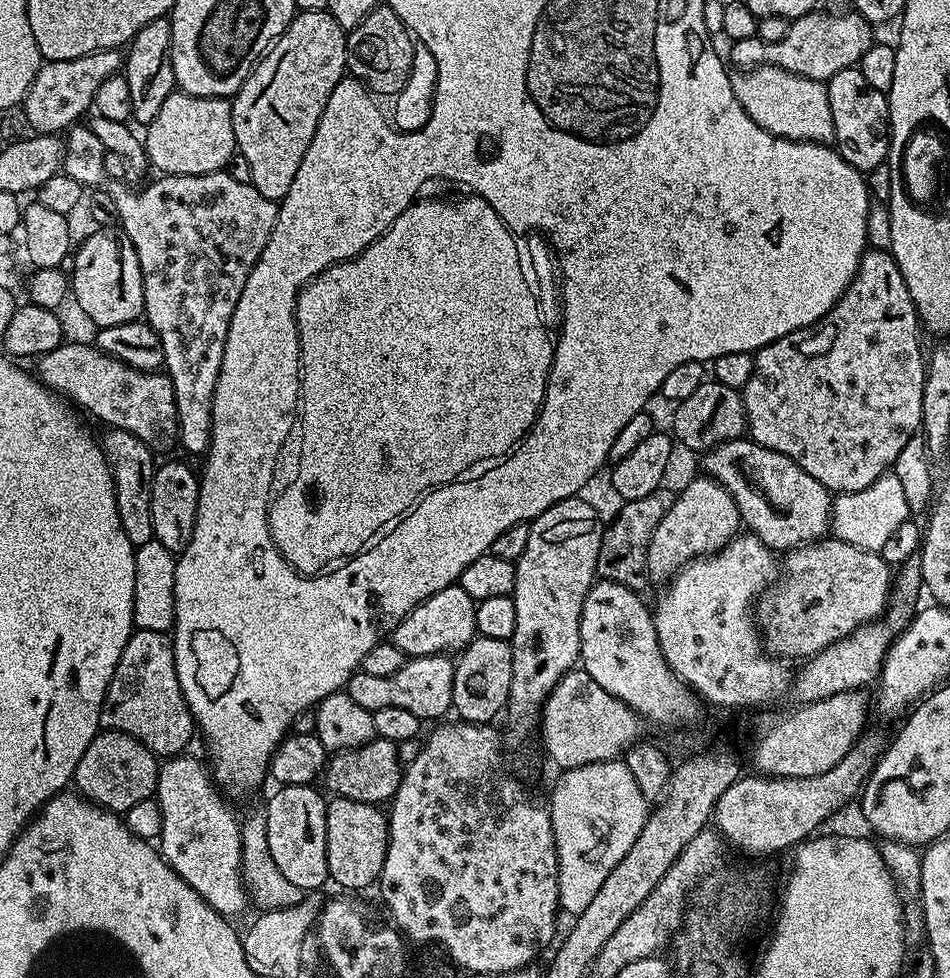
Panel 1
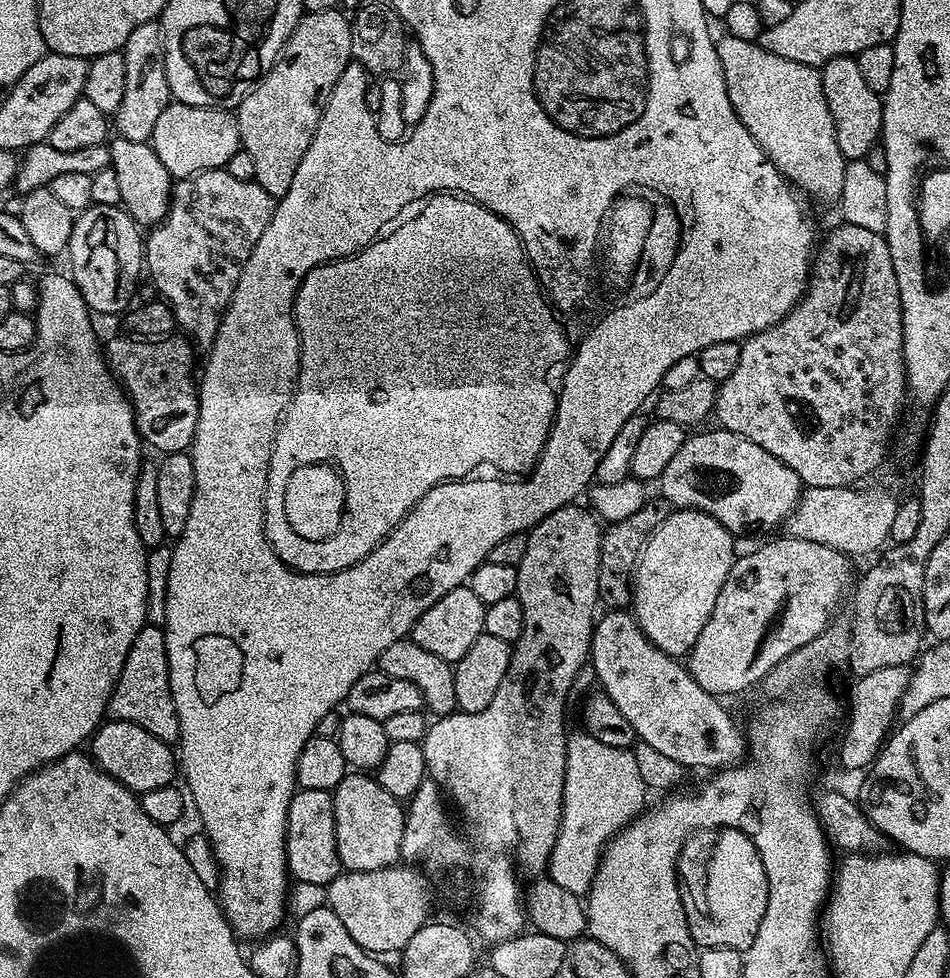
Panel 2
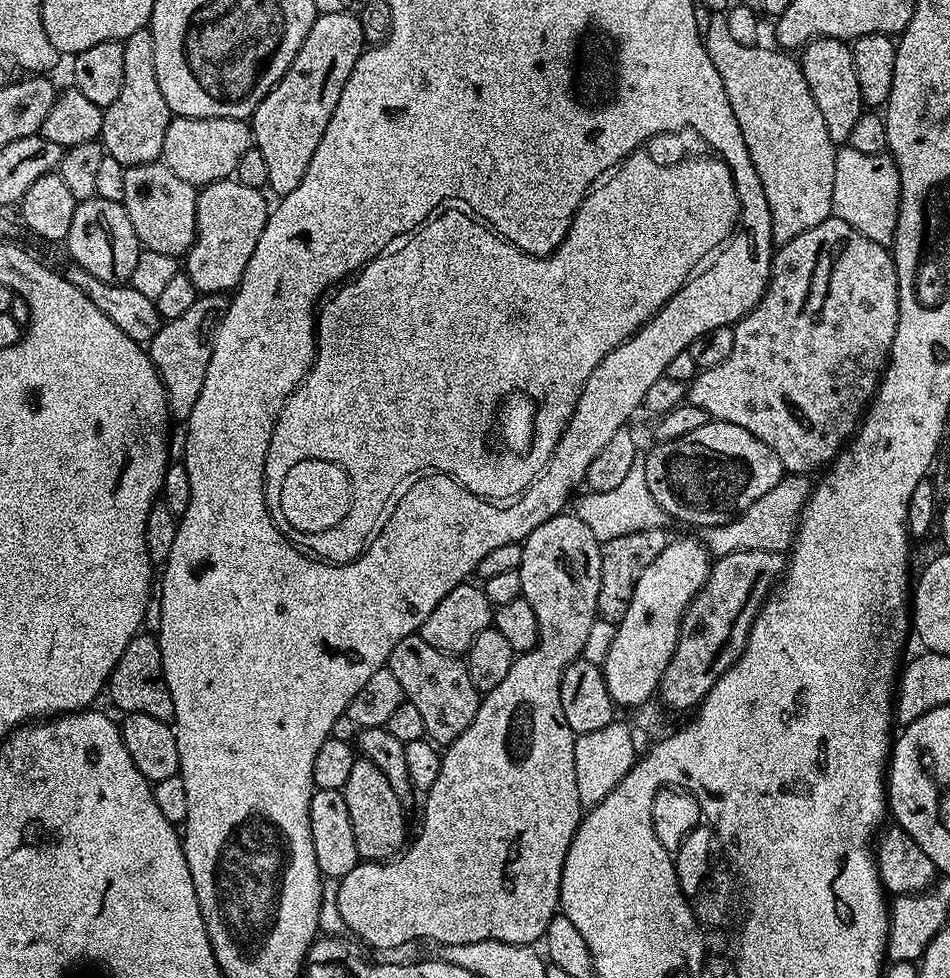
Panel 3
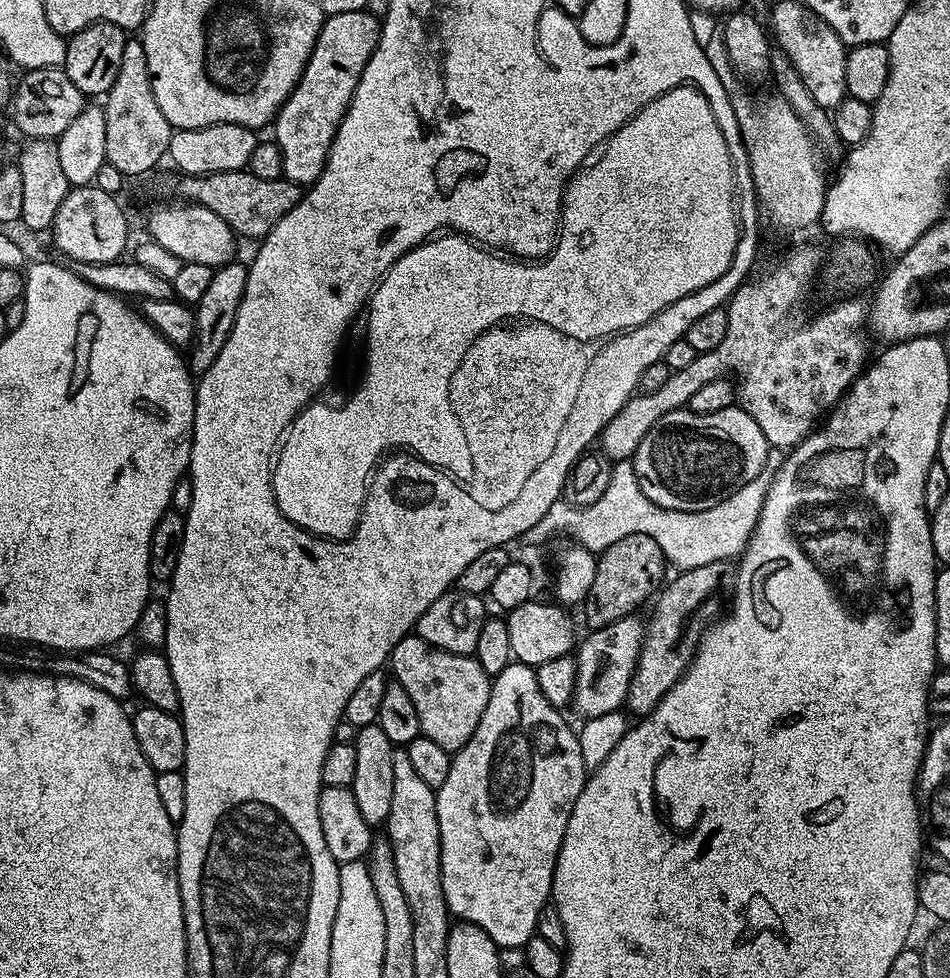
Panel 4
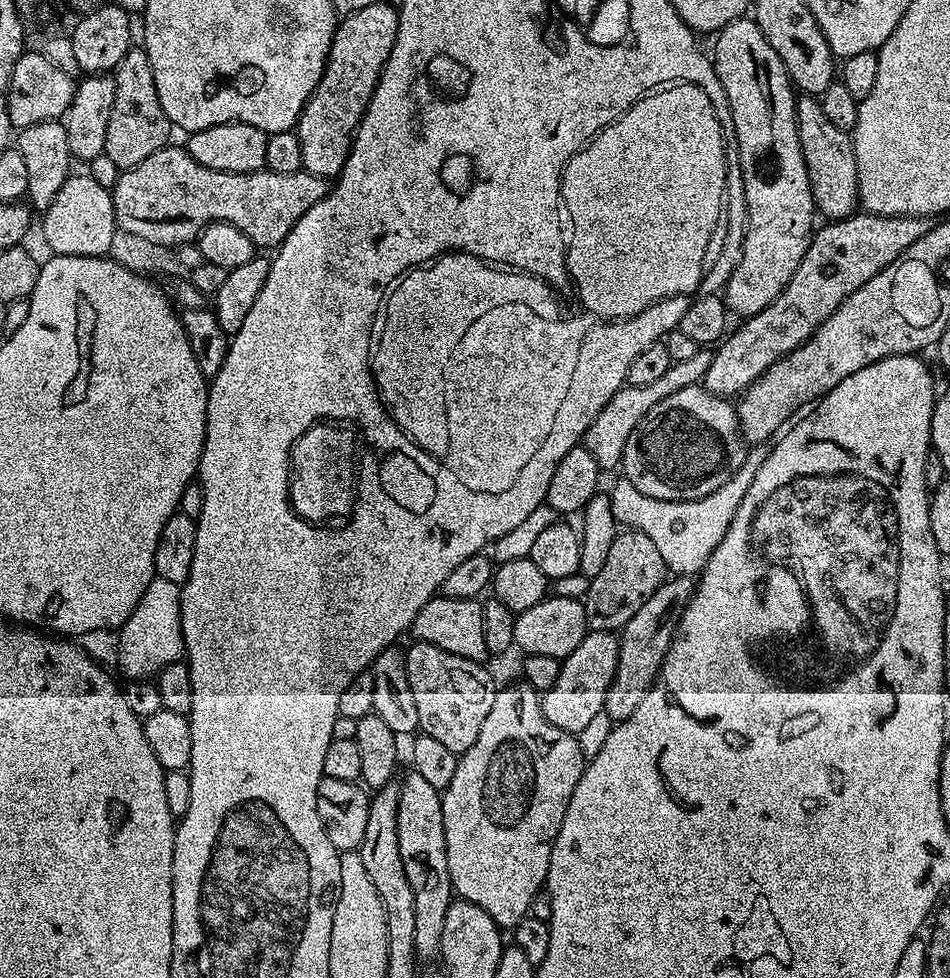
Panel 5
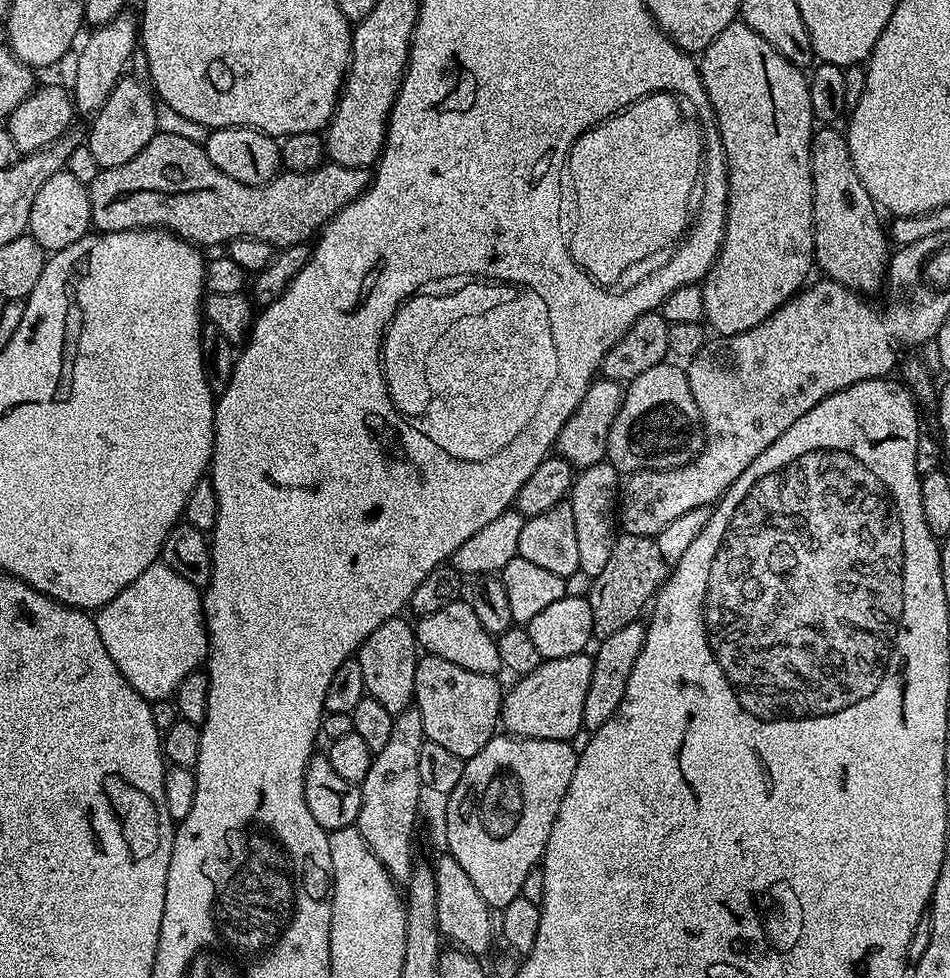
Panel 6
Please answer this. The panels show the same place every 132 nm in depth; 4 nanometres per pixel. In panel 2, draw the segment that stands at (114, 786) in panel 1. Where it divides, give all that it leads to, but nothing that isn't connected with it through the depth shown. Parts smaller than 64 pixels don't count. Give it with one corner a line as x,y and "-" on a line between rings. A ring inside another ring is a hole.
105,719
90,737
90,755
98,767
112,776
131,792
143,794
150,790
158,790
158,786
173,783
178,776
178,756
173,745
162,742
162,738
154,738
150,730
142,730
134,722

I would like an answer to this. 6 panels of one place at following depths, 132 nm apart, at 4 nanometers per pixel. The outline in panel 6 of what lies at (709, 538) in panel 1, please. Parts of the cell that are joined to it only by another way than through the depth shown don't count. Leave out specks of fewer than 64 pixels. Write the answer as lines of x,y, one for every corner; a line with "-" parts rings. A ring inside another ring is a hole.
587,651
574,654
570,658
554,658
553,660
544,660
534,670
530,670
530,674
519,677
515,681
516,685
512,689
505,691
502,696
500,705
500,724
505,733
513,736
519,736
525,740
567,740
572,741
574,734
578,734
584,728
582,722
582,706
586,706
586,690
590,690
590,674
594,674
594,666
592,665
592,656

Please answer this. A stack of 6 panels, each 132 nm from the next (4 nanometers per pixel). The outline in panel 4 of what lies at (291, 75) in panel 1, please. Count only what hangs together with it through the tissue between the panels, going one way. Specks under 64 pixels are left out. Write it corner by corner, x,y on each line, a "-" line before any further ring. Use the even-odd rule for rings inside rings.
367,10
334,14
327,17
320,27
300,81
276,113
274,121
274,139
280,147
283,179
291,184
311,186
322,174
340,119
350,106
358,78
362,78
366,62
370,62
370,54
374,54
381,27
381,21

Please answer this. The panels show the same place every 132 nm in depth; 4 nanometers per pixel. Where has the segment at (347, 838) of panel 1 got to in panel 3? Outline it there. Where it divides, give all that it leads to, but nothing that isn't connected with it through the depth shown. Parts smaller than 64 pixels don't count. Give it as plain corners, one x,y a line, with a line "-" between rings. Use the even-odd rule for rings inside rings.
358,758
342,786
346,810
350,810
350,826
354,826
354,846
364,862
387,862
405,847
404,812
394,786
386,782
386,774
374,762
-
397,851
397,852
396,852

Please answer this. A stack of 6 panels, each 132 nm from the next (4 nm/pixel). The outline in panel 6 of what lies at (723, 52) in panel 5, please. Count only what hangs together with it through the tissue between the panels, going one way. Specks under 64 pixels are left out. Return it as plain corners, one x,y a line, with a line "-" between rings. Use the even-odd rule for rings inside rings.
734,22
730,26
726,26
726,30
722,30
722,34
718,34
718,38
714,38
714,42
710,42
710,46
704,49
698,60
700,77
702,78
702,86
706,90
706,94
710,98
710,106
716,115
718,122
718,130
722,134
722,146
726,146
726,158
728,159
728,217
724,223
724,241
720,243
720,252
716,255
716,260
712,263
712,268
708,271
700,284
702,290
702,302
704,303
704,320
707,327
712,328
717,337
733,336
734,334
742,334
746,330
750,330
754,326
758,326
766,317
773,316
787,300
791,300
801,288
805,287
806,281
809,279
808,271
814,268
814,253
812,251
812,171
810,170
810,146
812,145
812,133
814,131
814,121
812,119
812,111
810,110
810,90
808,89
808,76
801,69
796,68
793,64
783,56
778,50
774,50
774,46
770,46
770,42
766,42
766,38
759,36
754,30
750,30
743,22

